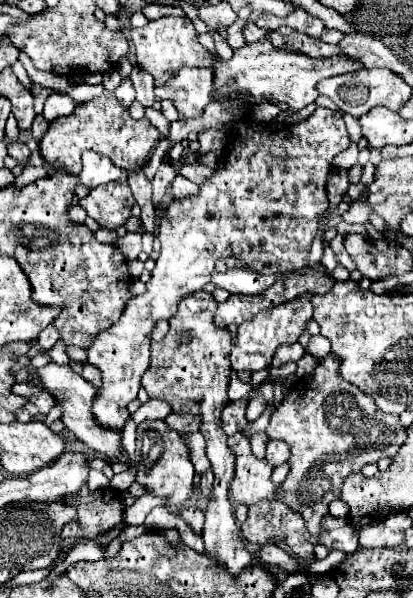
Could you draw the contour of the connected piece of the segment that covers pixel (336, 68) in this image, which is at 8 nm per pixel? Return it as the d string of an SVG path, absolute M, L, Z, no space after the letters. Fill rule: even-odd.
M267 38L257 40L253 44L245 44L241 50L235 50L229 62L215 58L215 66L213 66L217 96L237 98L239 90L247 90L251 94L253 104L261 104L273 98L279 102L287 102L289 108L295 108L295 110L301 110L307 104L315 102L315 98L319 96L317 84L323 78L355 72L361 68L363 68L363 62L353 56L339 54L331 58L311 58L311 56L305 56L303 52L275 48Z

